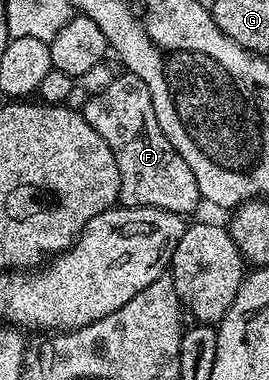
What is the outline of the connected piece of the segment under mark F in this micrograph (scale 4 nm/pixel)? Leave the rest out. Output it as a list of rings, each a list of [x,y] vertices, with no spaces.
[[[120,73],[117,79],[110,80],[97,95],[85,101],[82,114],[114,153],[120,174],[119,206],[153,207],[181,217],[188,217],[196,206],[201,206],[198,181],[194,181],[190,165],[182,161],[166,133],[162,133],[158,117],[154,117],[150,89],[137,75]]]

